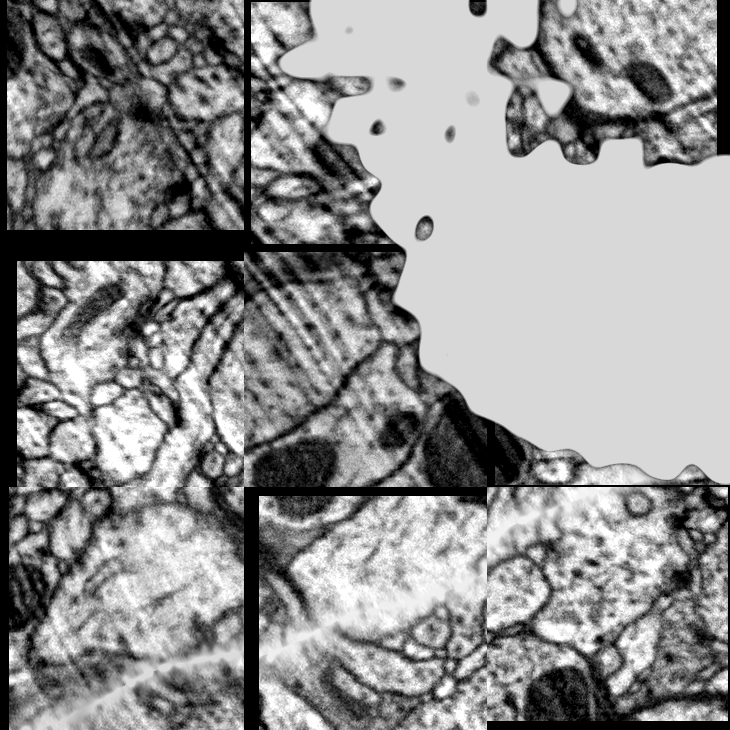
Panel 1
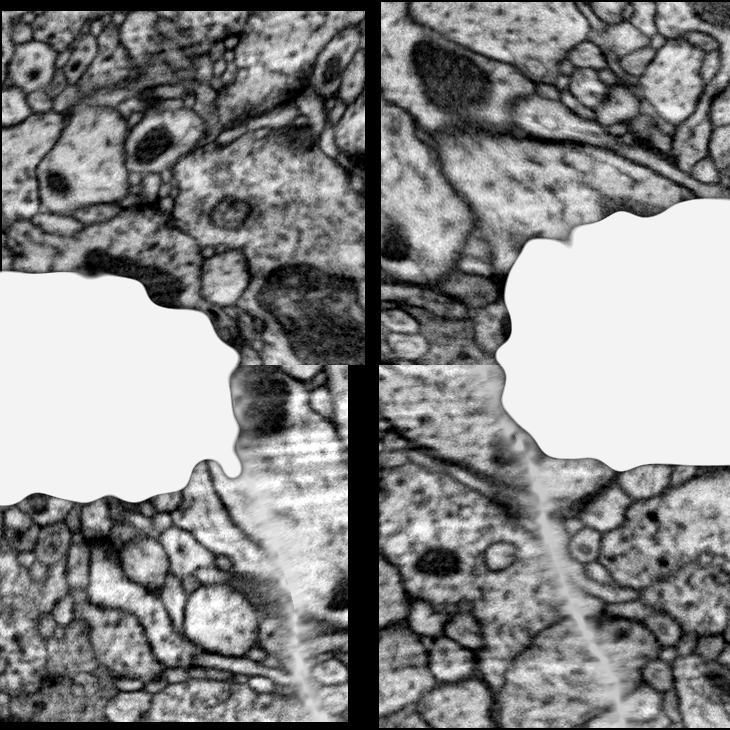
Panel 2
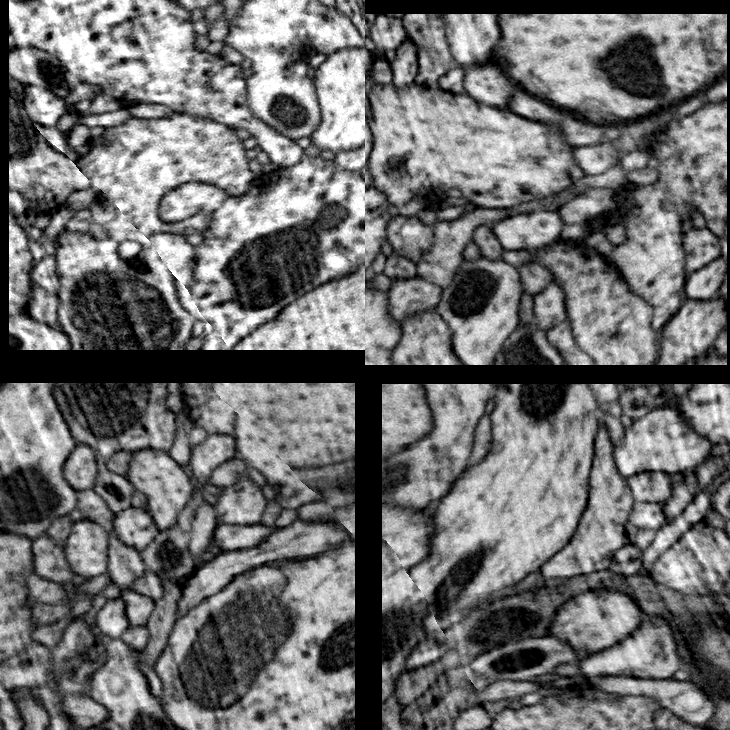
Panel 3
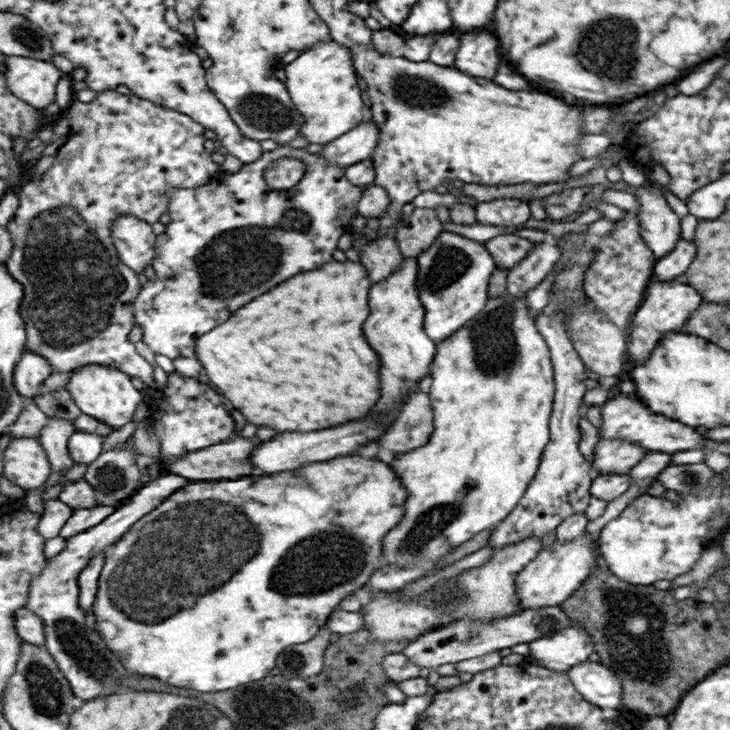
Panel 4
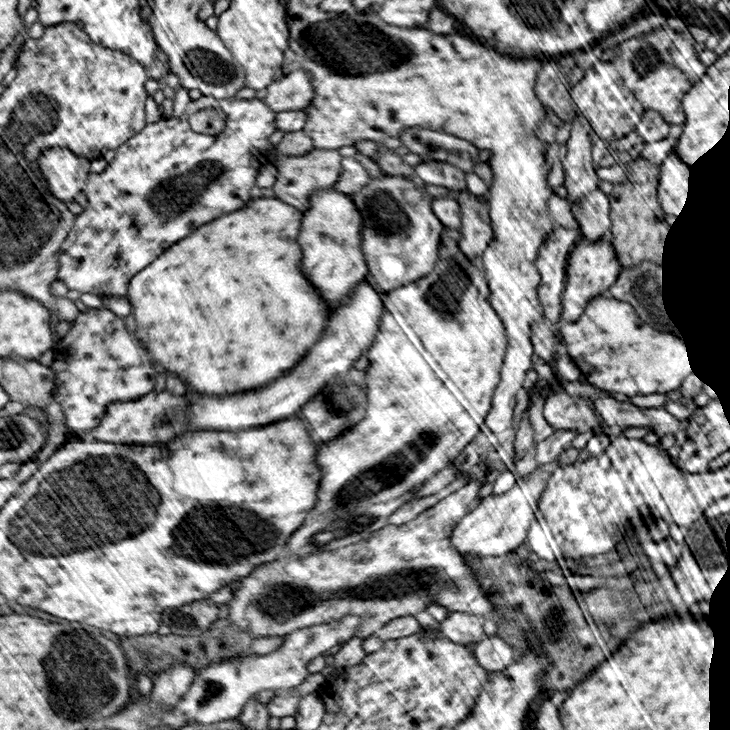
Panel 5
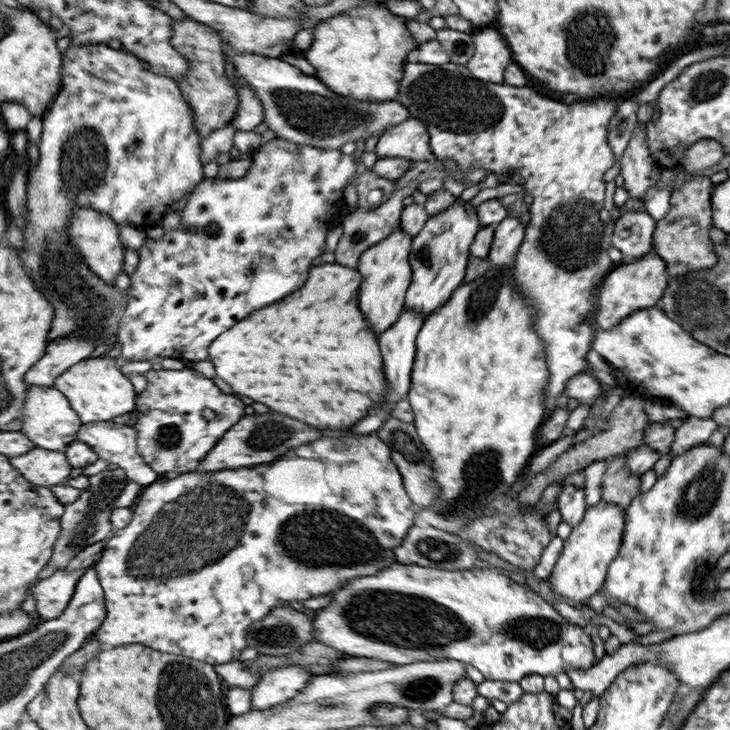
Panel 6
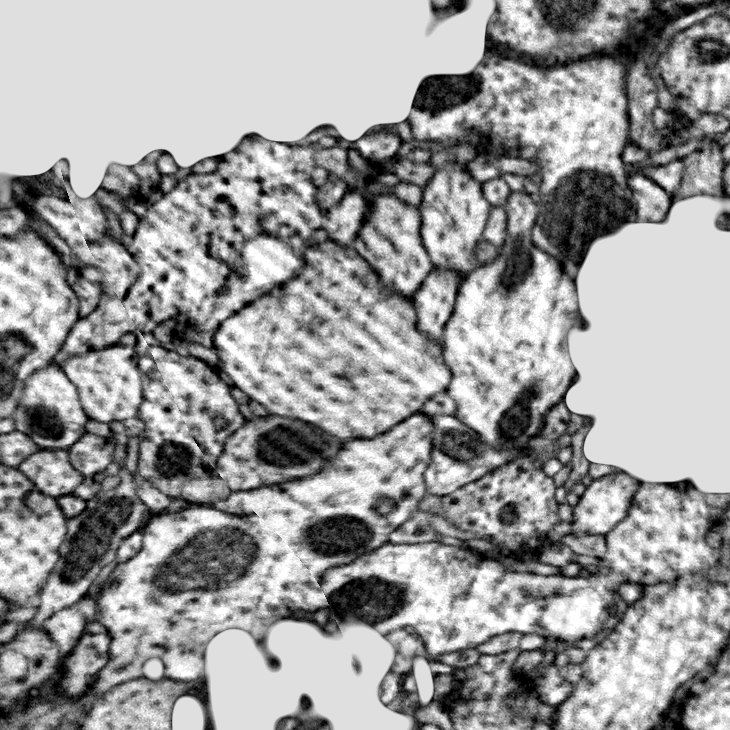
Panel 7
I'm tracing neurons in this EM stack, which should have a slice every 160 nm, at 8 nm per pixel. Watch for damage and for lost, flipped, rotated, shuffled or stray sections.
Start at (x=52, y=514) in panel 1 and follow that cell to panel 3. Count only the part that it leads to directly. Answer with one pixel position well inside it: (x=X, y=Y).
(x=114, y=621)

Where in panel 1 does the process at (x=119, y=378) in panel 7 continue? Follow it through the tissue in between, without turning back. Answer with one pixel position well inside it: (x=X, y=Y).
(x=130, y=431)

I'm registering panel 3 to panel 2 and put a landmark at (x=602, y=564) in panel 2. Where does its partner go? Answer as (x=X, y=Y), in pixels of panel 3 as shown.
(x=567, y=177)

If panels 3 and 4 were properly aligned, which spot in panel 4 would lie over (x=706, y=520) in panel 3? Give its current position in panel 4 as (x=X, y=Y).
(x=659, y=500)

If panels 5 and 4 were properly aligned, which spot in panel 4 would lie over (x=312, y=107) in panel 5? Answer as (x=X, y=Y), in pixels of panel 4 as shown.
(x=387, y=153)

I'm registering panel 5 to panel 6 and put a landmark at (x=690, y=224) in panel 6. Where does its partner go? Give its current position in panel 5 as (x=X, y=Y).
(x=636, y=193)

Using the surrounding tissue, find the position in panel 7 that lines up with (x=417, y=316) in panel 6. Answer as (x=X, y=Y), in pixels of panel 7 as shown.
(x=445, y=305)

